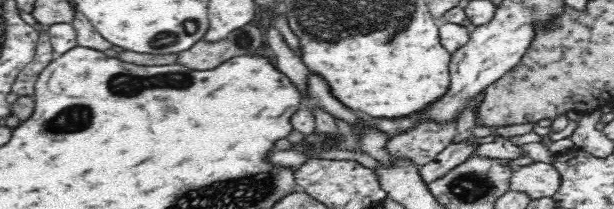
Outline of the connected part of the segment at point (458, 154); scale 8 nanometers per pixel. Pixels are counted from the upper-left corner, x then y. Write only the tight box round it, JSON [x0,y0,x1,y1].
[419,137,480,186]

